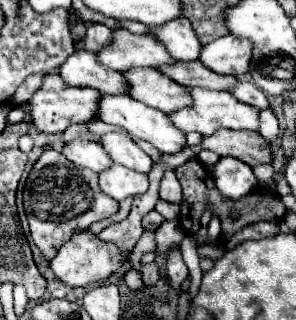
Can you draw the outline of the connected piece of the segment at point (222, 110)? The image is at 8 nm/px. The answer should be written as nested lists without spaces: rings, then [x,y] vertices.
[[[186,88],[188,96],[192,98],[192,106],[174,110],[170,114],[166,114],[170,118],[170,122],[184,134],[188,132],[200,132],[202,136],[212,134],[216,128],[232,128],[232,130],[254,130],[258,132],[258,110],[238,102],[232,94],[228,92],[216,92],[216,90],[208,90],[208,88]]]

